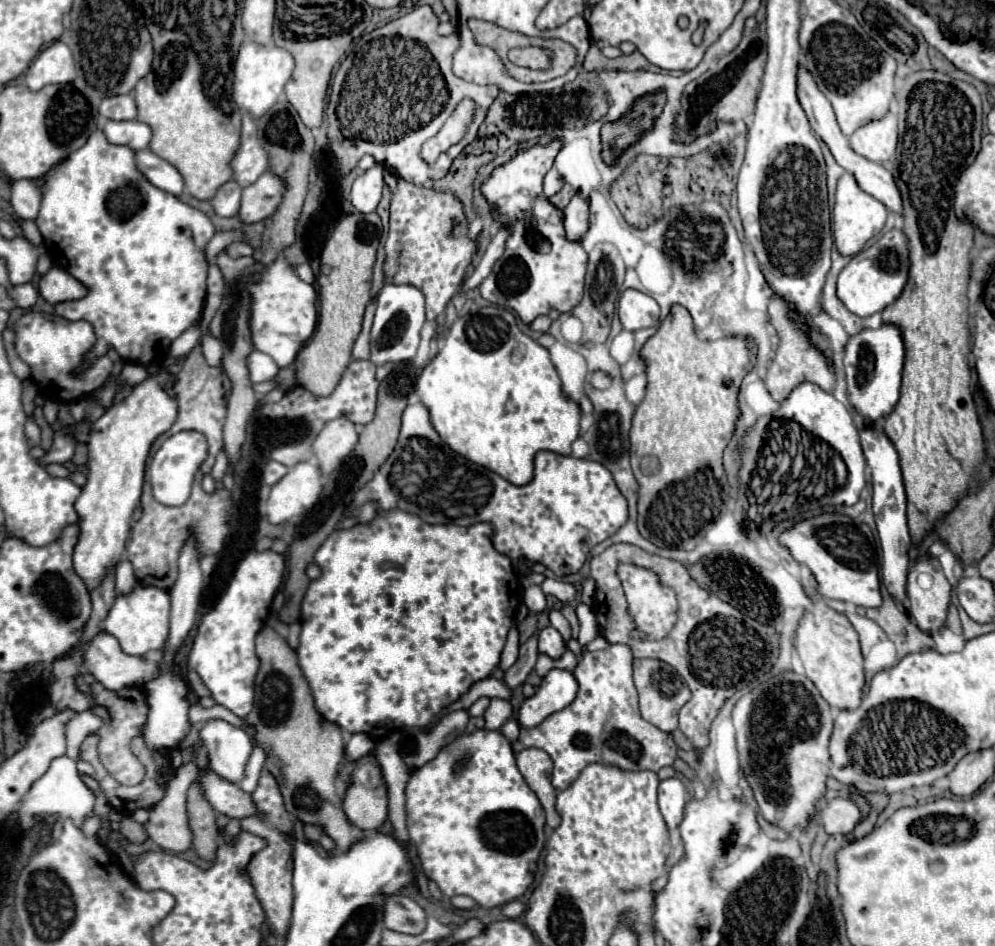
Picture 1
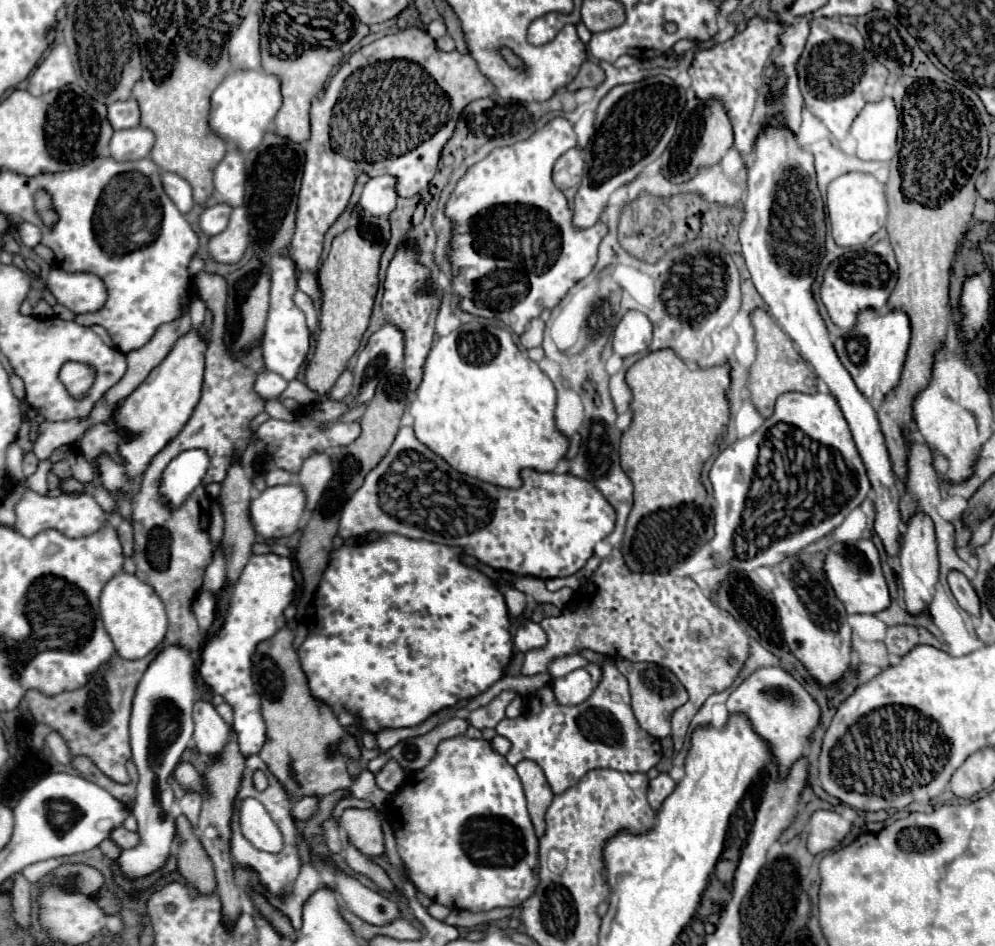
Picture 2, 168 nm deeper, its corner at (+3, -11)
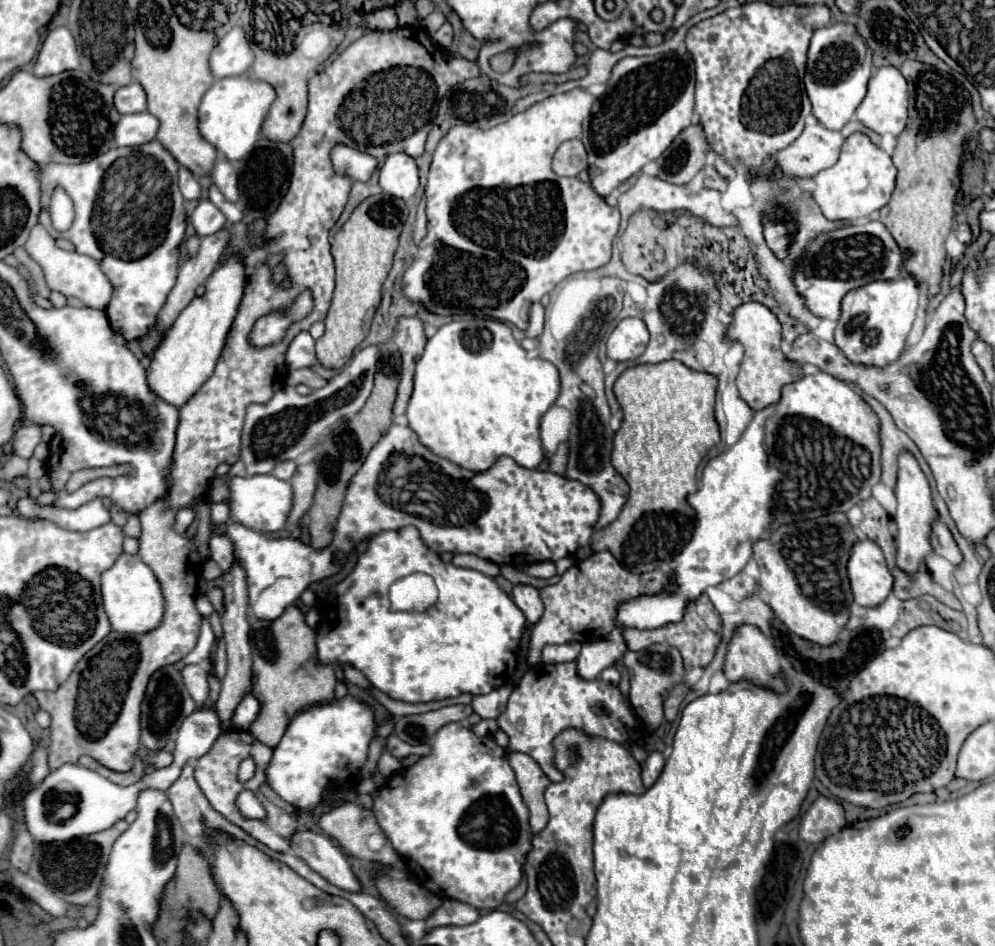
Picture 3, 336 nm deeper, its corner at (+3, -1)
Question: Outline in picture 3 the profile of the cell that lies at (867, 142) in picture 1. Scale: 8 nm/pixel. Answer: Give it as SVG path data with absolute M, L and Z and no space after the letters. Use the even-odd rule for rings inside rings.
M885 66L885 68L877 68L873 78L869 80L869 90L867 90L867 96L863 98L863 102L859 104L859 108L855 110L855 116L857 120L877 132L879 136L885 136L885 134L891 134L891 136L899 136L905 128L905 120L907 120L907 82L905 78L901 76L901 72L893 66Z

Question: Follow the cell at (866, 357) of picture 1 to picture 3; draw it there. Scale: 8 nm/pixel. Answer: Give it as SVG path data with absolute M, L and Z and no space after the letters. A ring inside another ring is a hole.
M903 276L889 282L871 282L855 288L843 298L841 318L835 328L835 344L853 364L889 366L901 352L905 338L915 322L921 288L913 276Z

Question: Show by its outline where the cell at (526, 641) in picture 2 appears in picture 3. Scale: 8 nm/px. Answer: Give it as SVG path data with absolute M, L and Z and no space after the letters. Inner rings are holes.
M515 586L513 600L525 616L525 626L535 626L543 616L543 602L539 598L539 590L535 590L533 586Z

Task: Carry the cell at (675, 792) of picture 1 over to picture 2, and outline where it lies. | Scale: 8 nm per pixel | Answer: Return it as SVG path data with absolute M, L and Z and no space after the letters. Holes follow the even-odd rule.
M661 772L657 778L653 778L653 780L649 782L649 792L647 792L649 804L657 810L657 808L661 806L661 802L673 792L673 788L675 788L675 782L671 780L671 776Z

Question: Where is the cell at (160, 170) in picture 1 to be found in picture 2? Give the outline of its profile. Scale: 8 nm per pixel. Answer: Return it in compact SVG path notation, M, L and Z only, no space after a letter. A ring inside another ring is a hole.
M163 172L161 174L163 178L163 186L165 186L165 192L167 196L173 200L173 204L185 214L193 208L195 200L193 200L193 194L191 194L191 186L185 178L177 176L177 174L171 174L171 172Z

